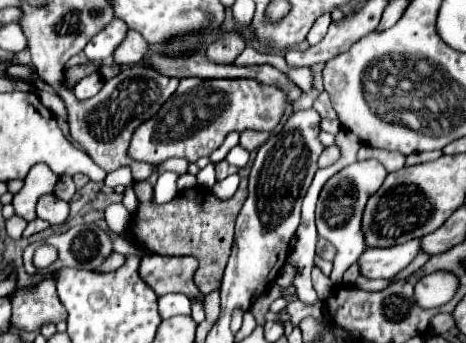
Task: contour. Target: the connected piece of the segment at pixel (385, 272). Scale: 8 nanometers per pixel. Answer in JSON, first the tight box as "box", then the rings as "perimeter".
{"box":[360,239,422,279],"perimeter":[[[420,239],[384,249],[366,249],[360,255],[360,273],[368,279],[390,279],[400,273],[422,251]]]}

